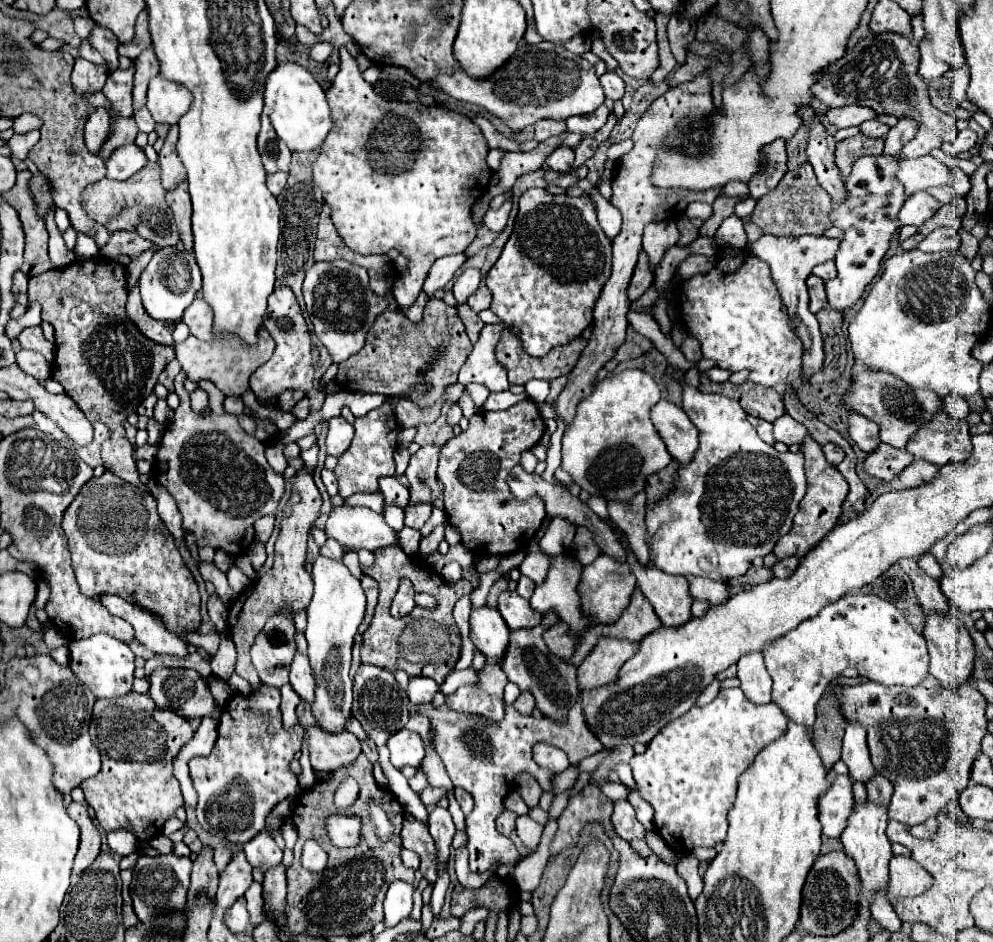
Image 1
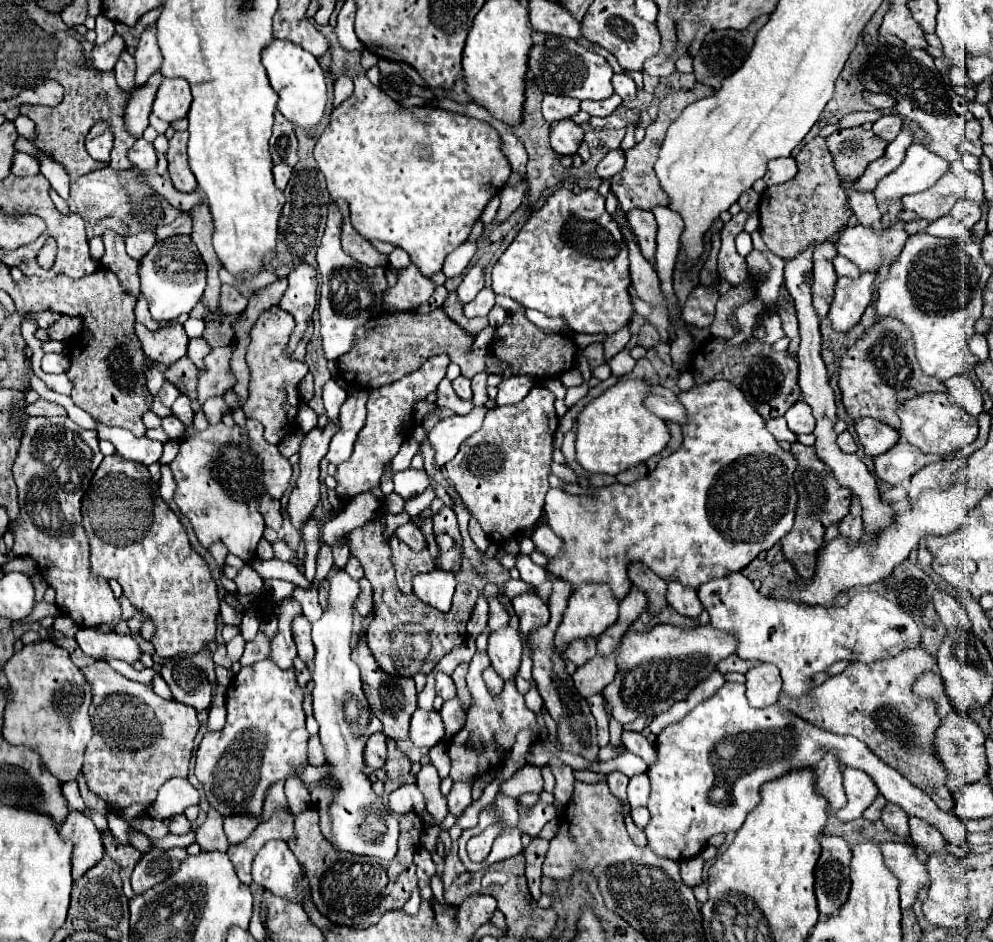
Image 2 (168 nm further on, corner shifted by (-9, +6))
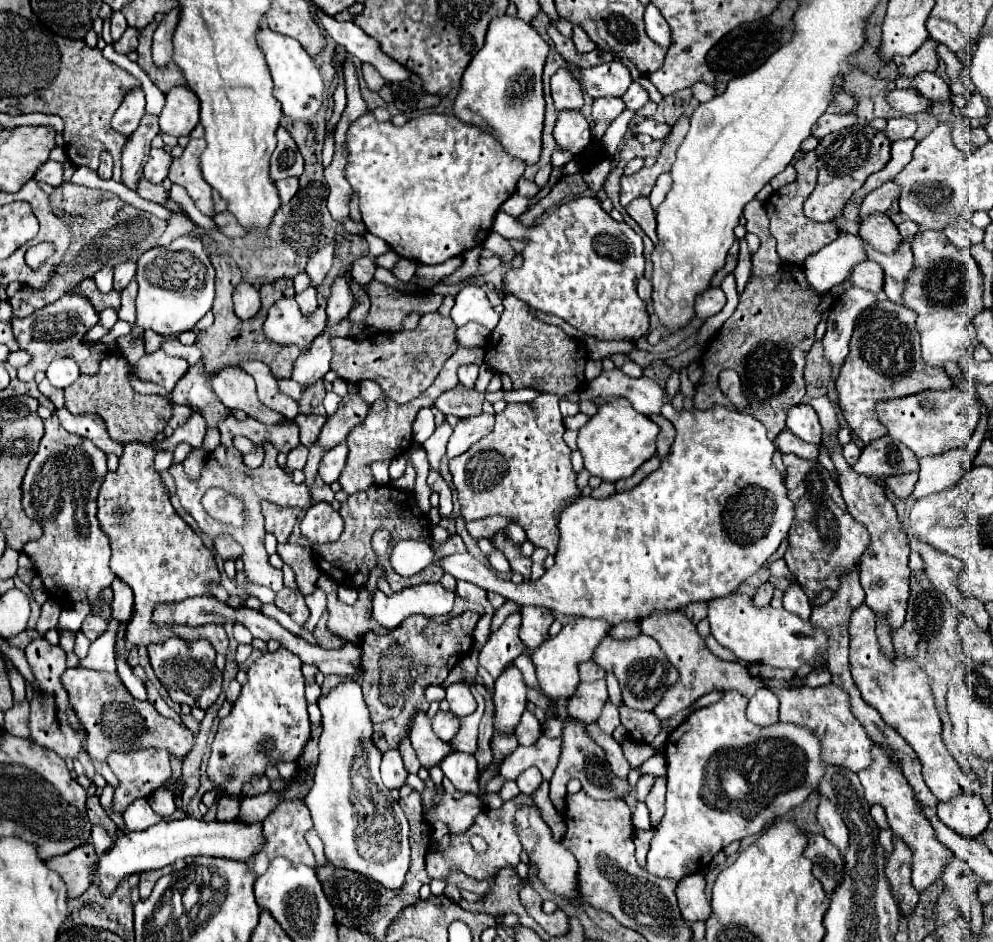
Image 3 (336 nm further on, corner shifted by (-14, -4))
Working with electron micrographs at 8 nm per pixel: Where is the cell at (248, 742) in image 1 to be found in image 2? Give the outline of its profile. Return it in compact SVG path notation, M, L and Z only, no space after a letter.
M271 658L253 666L243 666L227 688L227 722L223 730L207 732L197 750L195 776L205 788L211 806L223 814L261 816L267 788L277 780L295 774L295 766L305 768L309 734L301 708L303 690L297 684L295 668L281 670Z

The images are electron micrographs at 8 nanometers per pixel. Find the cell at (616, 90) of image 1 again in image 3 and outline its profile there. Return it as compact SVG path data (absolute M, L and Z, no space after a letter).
M632 82L632 84L630 84L630 88L626 90L626 94L622 96L622 100L624 100L624 104L626 104L626 108L628 108L628 110L638 112L638 110L648 102L648 92L646 92L640 84Z

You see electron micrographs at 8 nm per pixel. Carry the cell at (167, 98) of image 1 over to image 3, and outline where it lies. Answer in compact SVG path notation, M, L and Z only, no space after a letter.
M176 86L166 94L166 104L160 114L160 130L170 136L188 136L198 124L200 102L186 86Z

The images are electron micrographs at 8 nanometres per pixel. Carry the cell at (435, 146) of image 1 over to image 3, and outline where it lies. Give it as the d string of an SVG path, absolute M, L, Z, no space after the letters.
M368 110L366 116L350 124L346 152L346 180L358 196L366 230L382 238L398 256L430 266L442 264L484 242L492 232L496 212L516 192L516 182L526 168L526 164L510 156L494 136L446 114L422 114L404 126L394 126L390 120L378 122L372 110Z

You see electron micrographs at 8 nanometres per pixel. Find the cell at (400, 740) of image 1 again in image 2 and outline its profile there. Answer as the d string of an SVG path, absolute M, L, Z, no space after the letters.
M417 708L411 718L411 732L409 738L415 742L415 746L435 746L443 740L445 726L441 720L439 710L421 710Z

